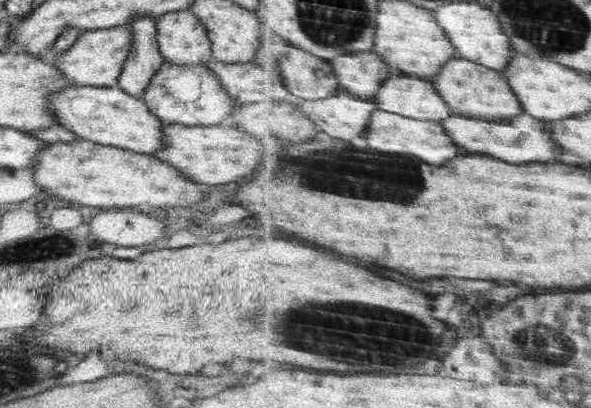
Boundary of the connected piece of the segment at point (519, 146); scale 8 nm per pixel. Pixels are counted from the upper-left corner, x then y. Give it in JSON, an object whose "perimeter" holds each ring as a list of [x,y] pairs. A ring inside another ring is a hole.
{"perimeter":[[[455,114],[449,120],[443,120],[445,129],[452,135],[457,145],[465,147],[468,153],[493,155],[501,157],[509,163],[531,163],[531,161],[555,162],[564,157],[565,148],[553,137],[552,126],[545,124],[540,118],[523,114],[510,121],[488,120]]]}

